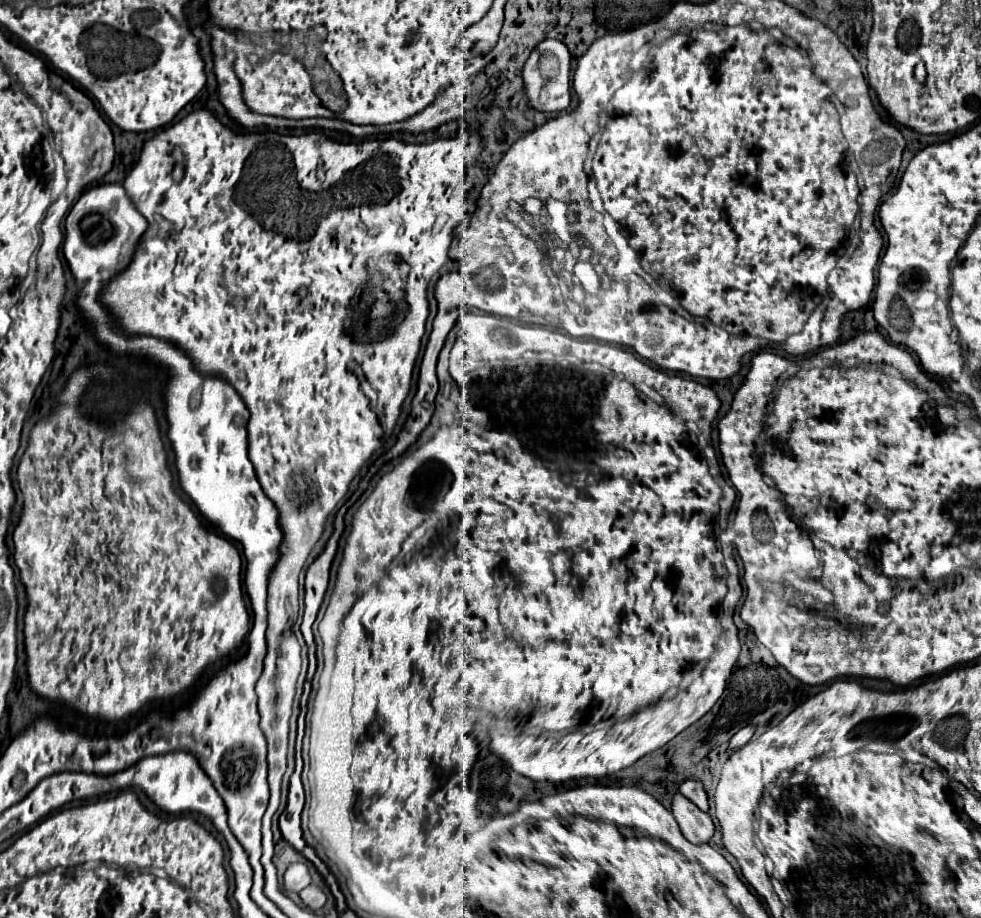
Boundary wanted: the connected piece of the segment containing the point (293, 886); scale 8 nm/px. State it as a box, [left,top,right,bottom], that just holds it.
[284,864,310,892]

